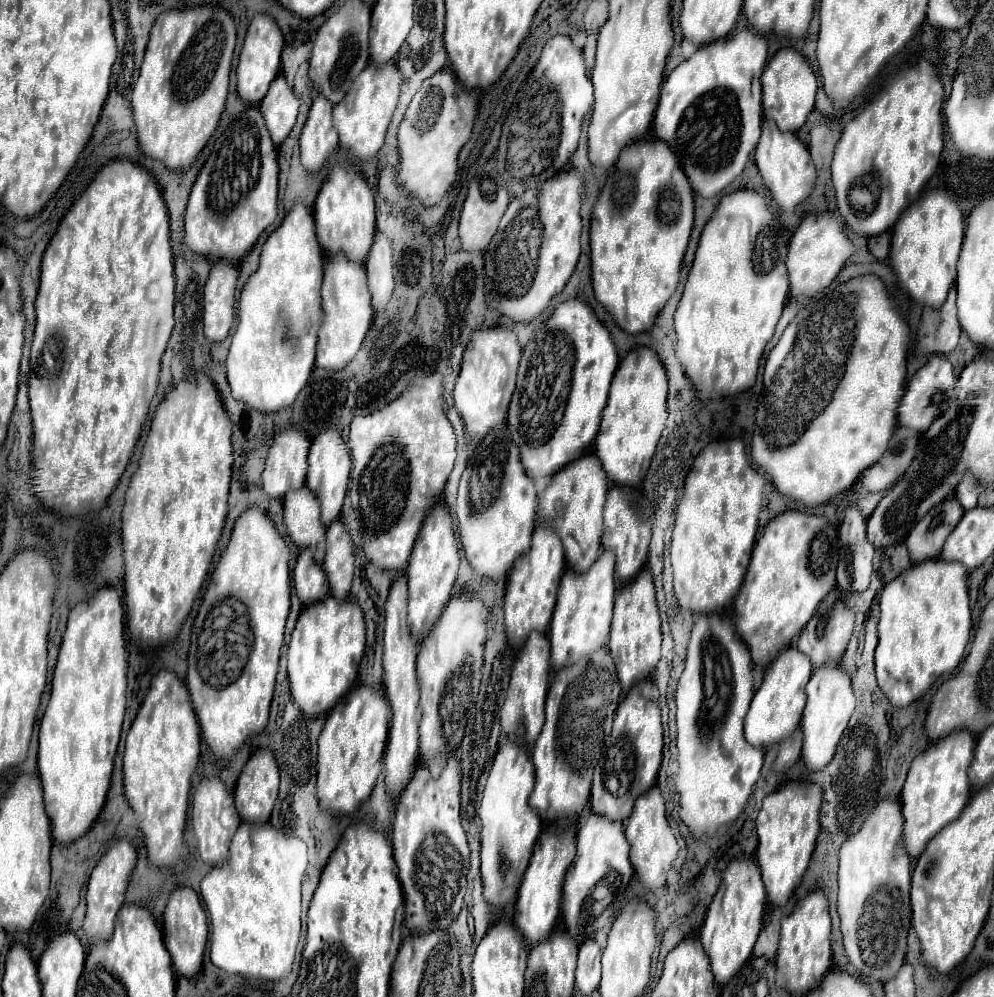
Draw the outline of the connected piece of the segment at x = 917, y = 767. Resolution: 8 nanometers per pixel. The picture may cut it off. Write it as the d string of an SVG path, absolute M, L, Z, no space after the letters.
M957 730L955 734L941 738L911 762L907 780L901 790L901 810L905 818L901 846L909 858L919 858L927 848L927 842L939 830L943 830L947 822L953 822L963 812L963 806L971 796L967 768L973 758L973 748L975 736L967 734L967 730Z

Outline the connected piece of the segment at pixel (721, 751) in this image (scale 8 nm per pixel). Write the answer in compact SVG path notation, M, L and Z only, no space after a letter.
M697 616L687 666L677 686L677 772L675 788L681 796L681 818L689 826L695 838L713 836L723 824L735 822L745 810L745 804L753 792L753 784L759 778L763 766L763 750L751 746L743 736L743 720L753 698L753 664L747 646L737 640L733 624L723 616Z

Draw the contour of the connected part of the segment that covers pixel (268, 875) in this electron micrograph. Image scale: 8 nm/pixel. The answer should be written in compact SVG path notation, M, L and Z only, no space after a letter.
M243 822L231 842L231 856L227 862L223 862L221 866L215 866L201 882L201 896L205 900L209 918L211 918L211 962L229 972L229 974L237 974L237 976L245 976L245 978L259 978L259 980L281 980L281 976L287 976L291 972L293 960L295 960L295 950L297 950L297 940L299 940L299 932L301 932L301 884L303 884L303 874L307 868L307 846L303 840L295 838L295 836L287 836L281 830L273 828L271 824L263 824L263 826L251 826L247 822Z

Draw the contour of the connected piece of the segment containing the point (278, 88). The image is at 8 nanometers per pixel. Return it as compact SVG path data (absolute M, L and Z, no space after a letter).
M279 74L261 102L261 114L275 146L279 146L289 136L291 128L295 126L297 112L299 98L293 94L293 88L287 84L287 80Z

